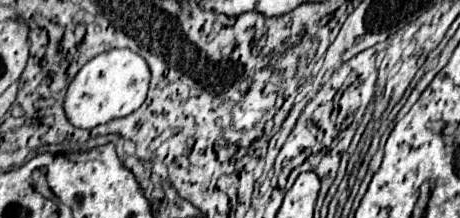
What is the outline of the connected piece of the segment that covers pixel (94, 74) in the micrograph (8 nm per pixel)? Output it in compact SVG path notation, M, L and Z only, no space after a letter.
M127 48L103 52L93 60L89 60L69 84L65 96L65 114L73 126L85 130L129 116L145 102L149 78L151 72L139 54Z

